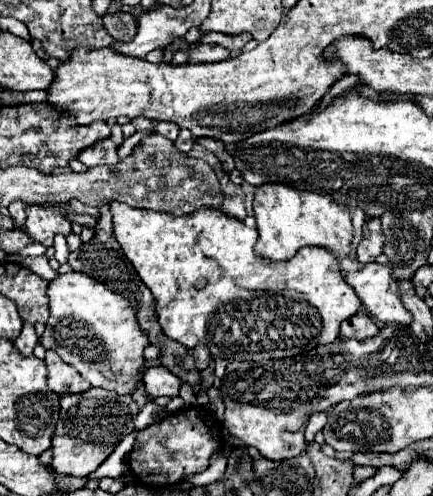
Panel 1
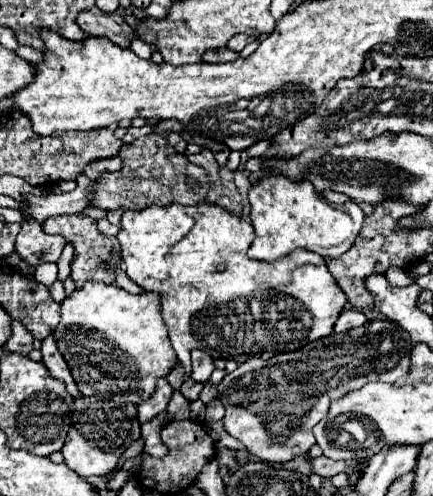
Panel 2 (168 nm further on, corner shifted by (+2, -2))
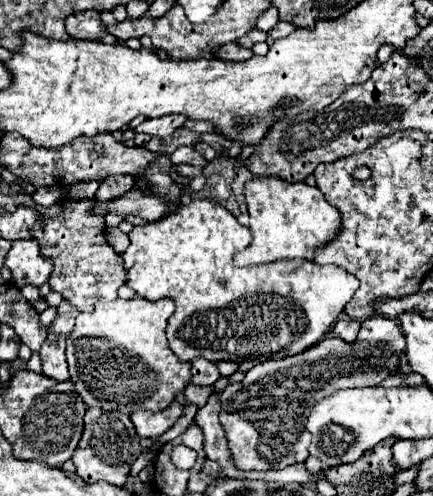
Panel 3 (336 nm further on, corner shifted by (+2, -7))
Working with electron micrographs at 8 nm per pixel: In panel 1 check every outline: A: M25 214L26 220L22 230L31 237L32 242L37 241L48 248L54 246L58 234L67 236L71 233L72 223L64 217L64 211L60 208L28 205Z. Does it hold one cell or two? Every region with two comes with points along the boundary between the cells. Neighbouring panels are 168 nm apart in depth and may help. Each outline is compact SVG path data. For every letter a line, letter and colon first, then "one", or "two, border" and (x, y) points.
A: one

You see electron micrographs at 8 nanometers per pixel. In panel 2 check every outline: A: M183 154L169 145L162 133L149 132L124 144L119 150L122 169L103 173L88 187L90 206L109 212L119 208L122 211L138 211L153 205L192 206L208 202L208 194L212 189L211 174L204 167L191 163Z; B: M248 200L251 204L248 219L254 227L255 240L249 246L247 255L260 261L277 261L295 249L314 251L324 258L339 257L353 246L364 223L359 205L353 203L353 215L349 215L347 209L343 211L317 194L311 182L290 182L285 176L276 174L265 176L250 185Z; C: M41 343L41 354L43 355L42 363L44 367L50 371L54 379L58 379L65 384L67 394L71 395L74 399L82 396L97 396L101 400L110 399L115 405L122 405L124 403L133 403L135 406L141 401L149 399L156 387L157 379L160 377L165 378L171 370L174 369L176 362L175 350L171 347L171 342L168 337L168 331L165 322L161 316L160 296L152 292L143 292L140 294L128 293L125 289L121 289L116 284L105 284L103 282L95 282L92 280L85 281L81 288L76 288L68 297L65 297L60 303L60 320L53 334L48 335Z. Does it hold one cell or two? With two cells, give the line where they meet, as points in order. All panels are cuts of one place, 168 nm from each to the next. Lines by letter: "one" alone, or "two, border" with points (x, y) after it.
A: one
B: one
C: two, border (52, 334), (57, 350), (65, 361), (81, 396)

